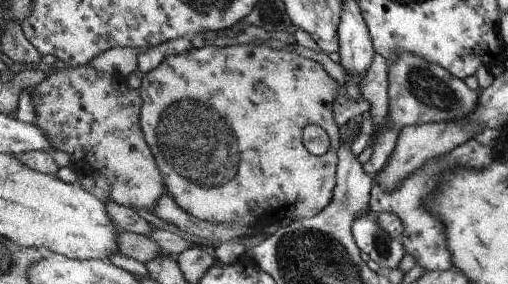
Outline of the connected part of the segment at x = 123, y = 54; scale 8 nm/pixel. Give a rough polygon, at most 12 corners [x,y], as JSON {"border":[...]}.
{"border":[[150,47],[106,50],[86,65],[126,77]]}

